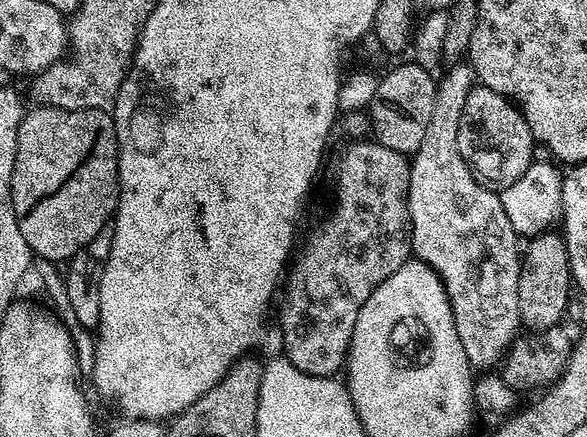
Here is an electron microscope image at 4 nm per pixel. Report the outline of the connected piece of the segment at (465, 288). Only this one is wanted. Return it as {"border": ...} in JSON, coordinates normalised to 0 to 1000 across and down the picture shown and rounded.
{"border":[[[779,140],[763,156],[758,174],[743,183],[744,211],[734,277],[726,314],[710,348],[700,355],[697,384],[697,533],[700,574],[751,636],[758,668],[765,673],[768,716],[775,735],[775,762],[789,785],[799,838],[807,844],[840,840],[855,828],[862,805],[882,773],[889,746],[884,721],[884,625],[889,577],[881,574],[884,540],[874,526],[864,487],[857,487],[852,444],[830,430],[811,410],[782,350],[782,268],[789,268],[789,240],[809,197],[806,156],[797,142]]]}

